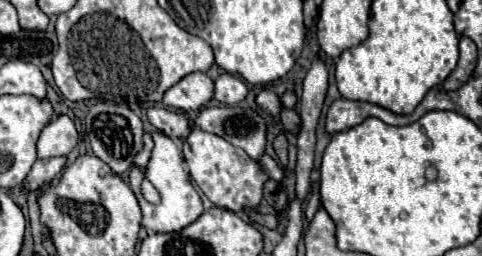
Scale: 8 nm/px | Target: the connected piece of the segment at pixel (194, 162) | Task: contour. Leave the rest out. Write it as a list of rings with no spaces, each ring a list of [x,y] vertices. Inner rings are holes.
[[[193,128],[193,132],[183,140],[183,158],[189,166],[189,174],[195,184],[203,190],[203,194],[219,208],[239,212],[239,210],[259,210],[263,200],[263,188],[269,180],[281,182],[283,170],[281,166],[263,152],[261,158],[251,158],[241,148],[235,148],[227,140],[217,134]]]

